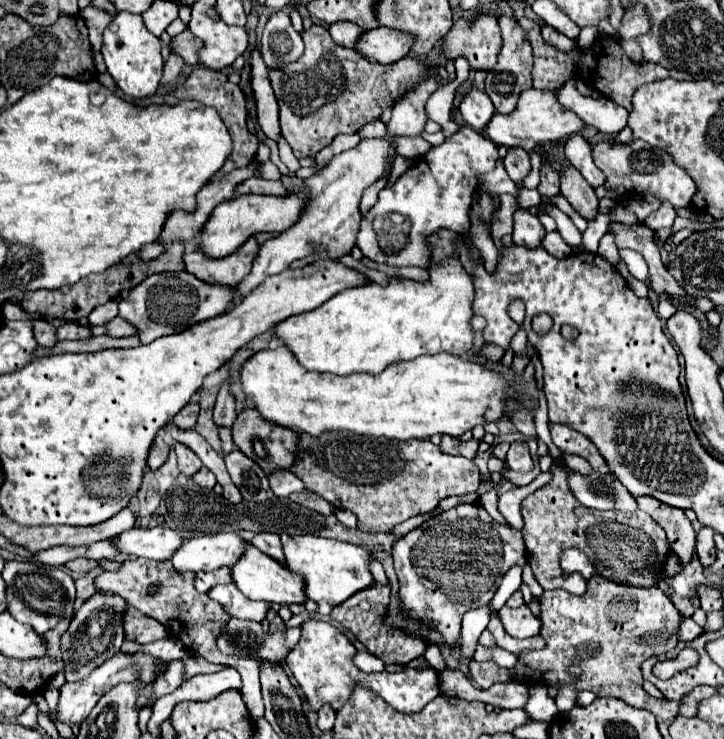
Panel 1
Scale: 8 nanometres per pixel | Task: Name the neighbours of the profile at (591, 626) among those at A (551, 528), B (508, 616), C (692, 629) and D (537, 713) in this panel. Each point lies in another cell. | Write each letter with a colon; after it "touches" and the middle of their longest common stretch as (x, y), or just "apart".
A: touches (626, 584)
B: touches (540, 626)
C: touches (677, 630)
D: touches (539, 684)

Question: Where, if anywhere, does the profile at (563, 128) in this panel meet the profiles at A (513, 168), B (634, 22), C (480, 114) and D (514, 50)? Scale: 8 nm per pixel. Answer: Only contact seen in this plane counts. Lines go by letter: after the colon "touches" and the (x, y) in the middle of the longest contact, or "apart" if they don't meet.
A: touches (529, 161)
B: apart
C: touches (489, 119)
D: touches (516, 103)

